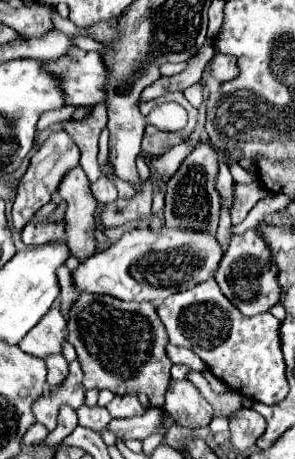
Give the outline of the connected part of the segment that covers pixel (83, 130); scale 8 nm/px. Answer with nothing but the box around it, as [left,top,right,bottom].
[63,102,107,183]

